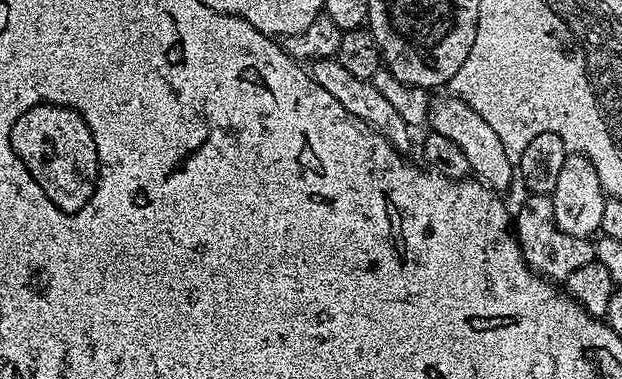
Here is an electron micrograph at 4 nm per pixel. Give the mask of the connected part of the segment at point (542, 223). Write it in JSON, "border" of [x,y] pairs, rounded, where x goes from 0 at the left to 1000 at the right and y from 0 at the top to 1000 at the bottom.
{"border":[[[862,512],[846,515],[846,528],[839,533],[838,551],[828,559],[828,620],[831,646],[838,654],[844,686],[850,704],[863,720],[865,728],[876,731],[884,744],[905,744],[915,728],[926,728],[947,697],[955,694],[955,636],[937,623],[920,623],[905,607],[892,586],[892,544],[889,541],[887,515],[865,517]]]}

